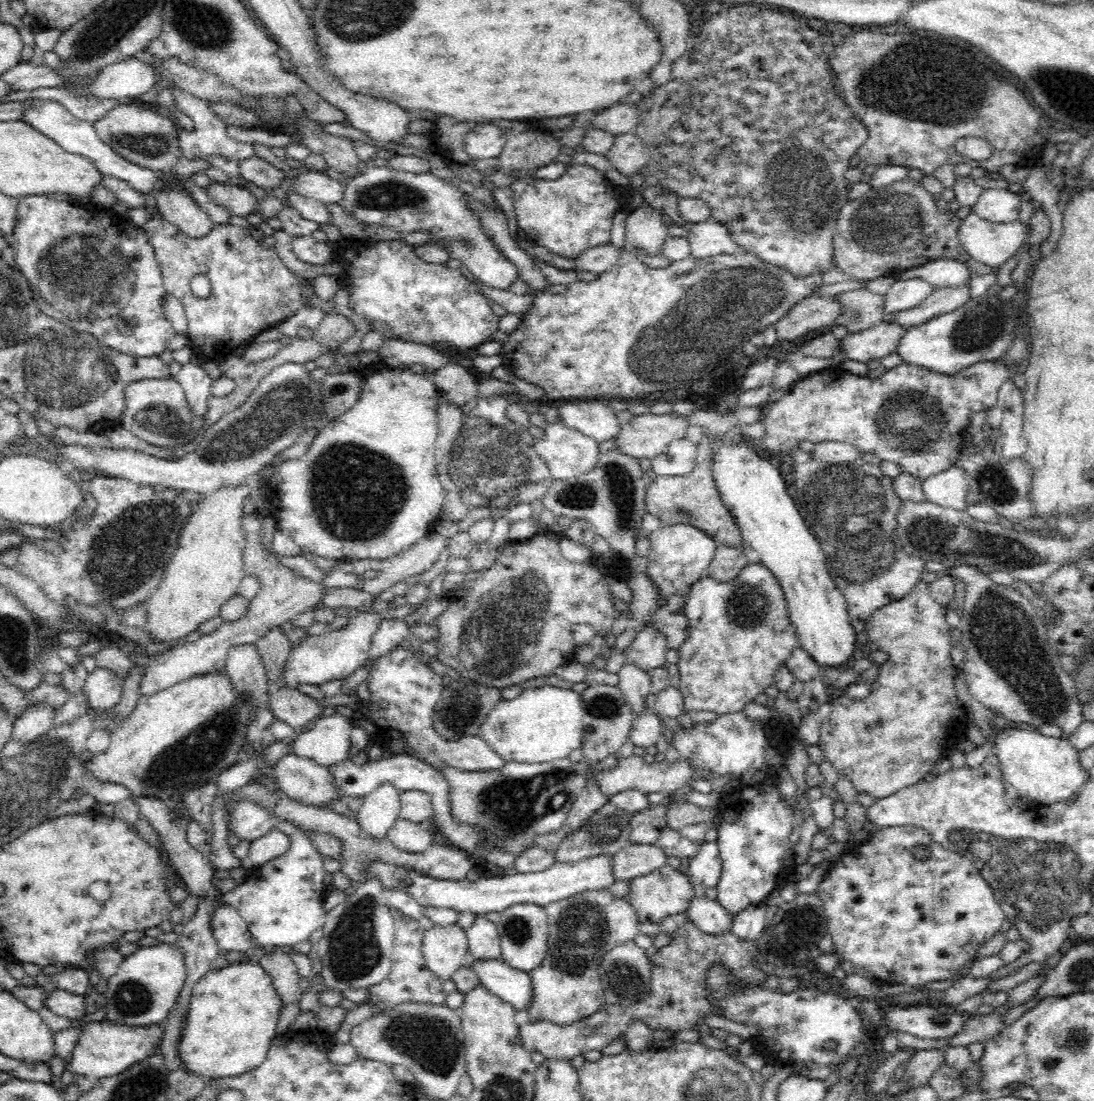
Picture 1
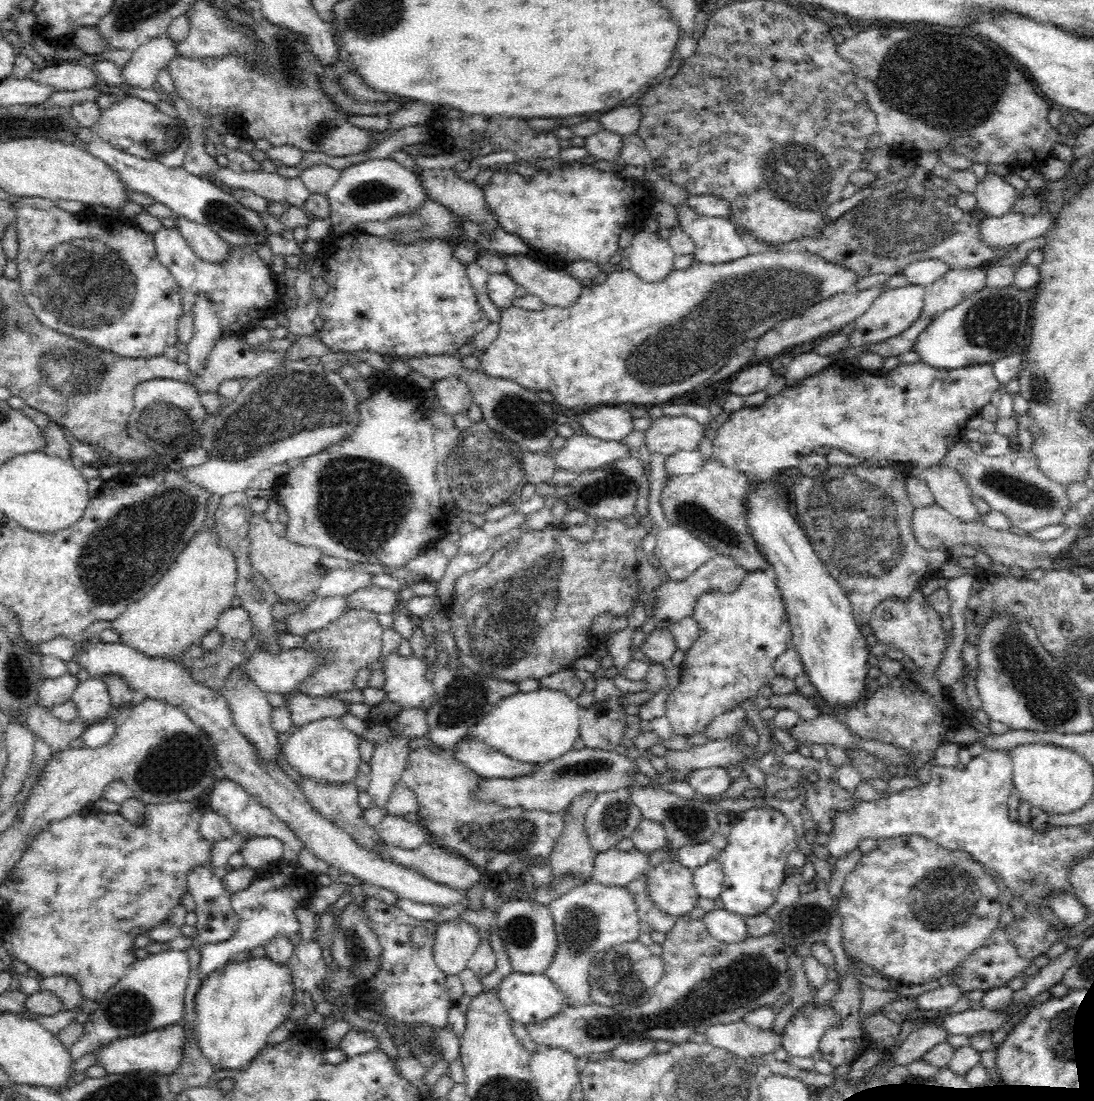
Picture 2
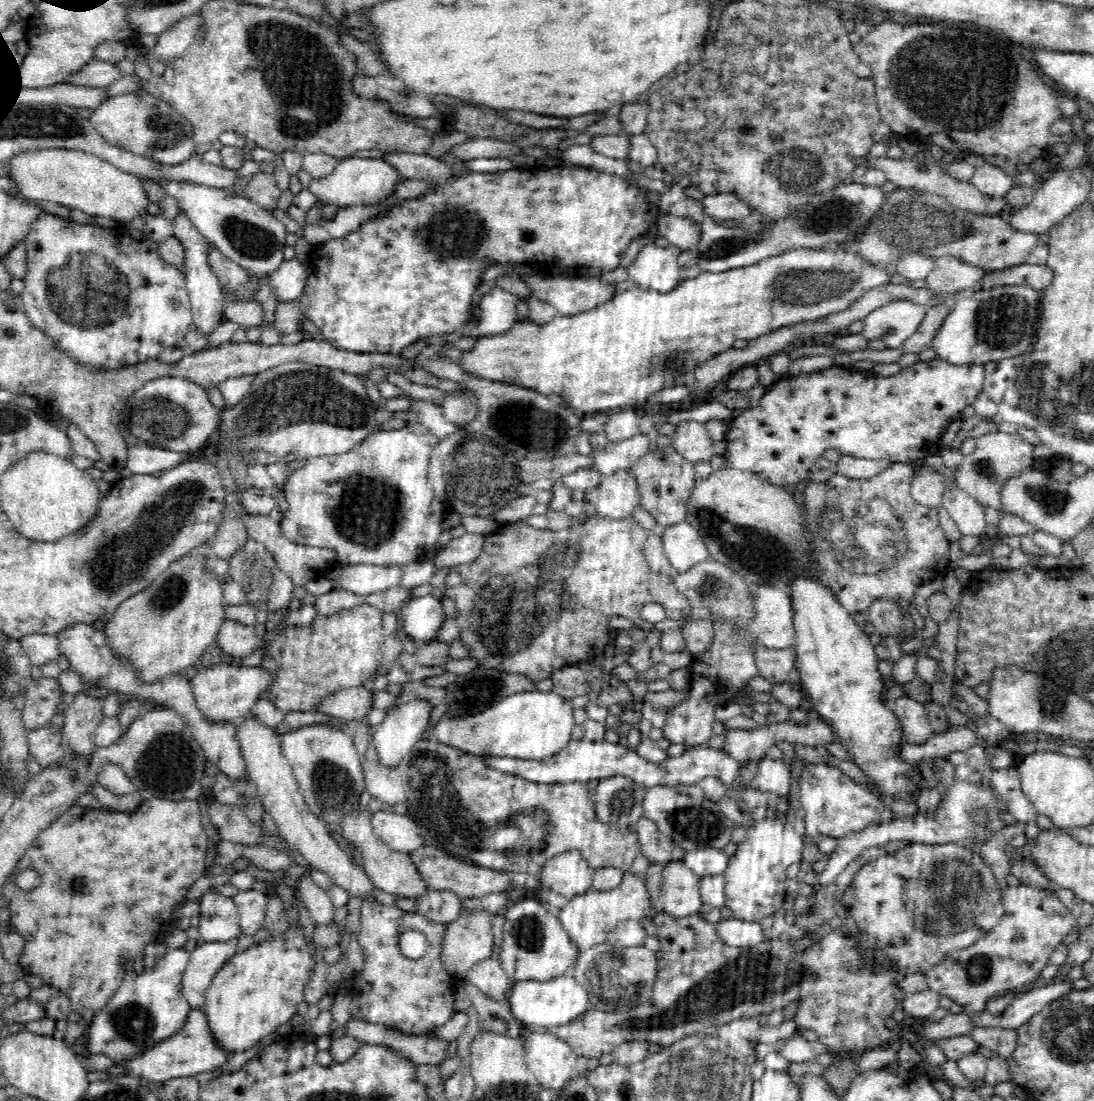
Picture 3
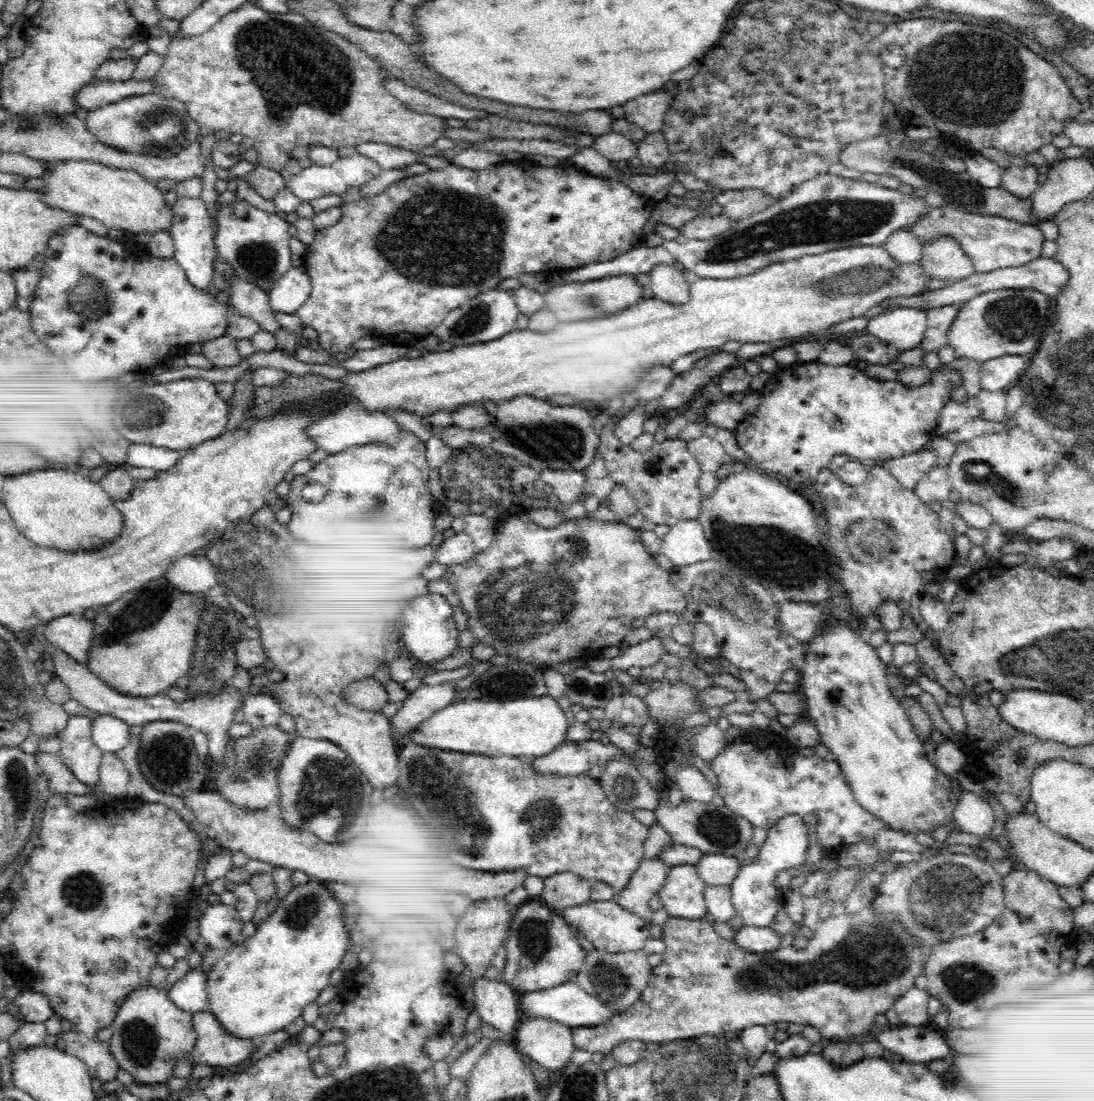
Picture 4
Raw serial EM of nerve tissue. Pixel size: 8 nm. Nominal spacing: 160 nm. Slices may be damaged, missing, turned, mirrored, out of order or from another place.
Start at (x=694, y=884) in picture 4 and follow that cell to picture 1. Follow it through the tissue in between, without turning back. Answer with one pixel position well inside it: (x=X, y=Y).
(x=665, y=892)

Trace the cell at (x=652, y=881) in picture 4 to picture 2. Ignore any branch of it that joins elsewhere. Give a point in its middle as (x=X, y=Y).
(x=593, y=918)

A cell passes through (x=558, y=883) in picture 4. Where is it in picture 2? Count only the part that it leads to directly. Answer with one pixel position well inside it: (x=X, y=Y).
(x=572, y=854)

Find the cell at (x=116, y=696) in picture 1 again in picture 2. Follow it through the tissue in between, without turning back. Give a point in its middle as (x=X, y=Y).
(x=94, y=701)

